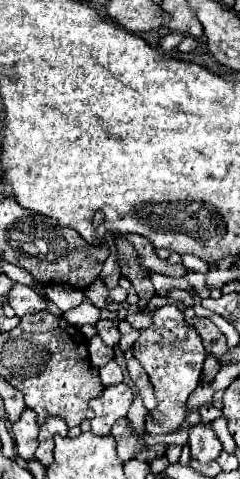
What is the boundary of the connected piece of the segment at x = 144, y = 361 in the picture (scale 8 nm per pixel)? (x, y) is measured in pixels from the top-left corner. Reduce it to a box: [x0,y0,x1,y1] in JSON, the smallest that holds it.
[133,305,207,435]

